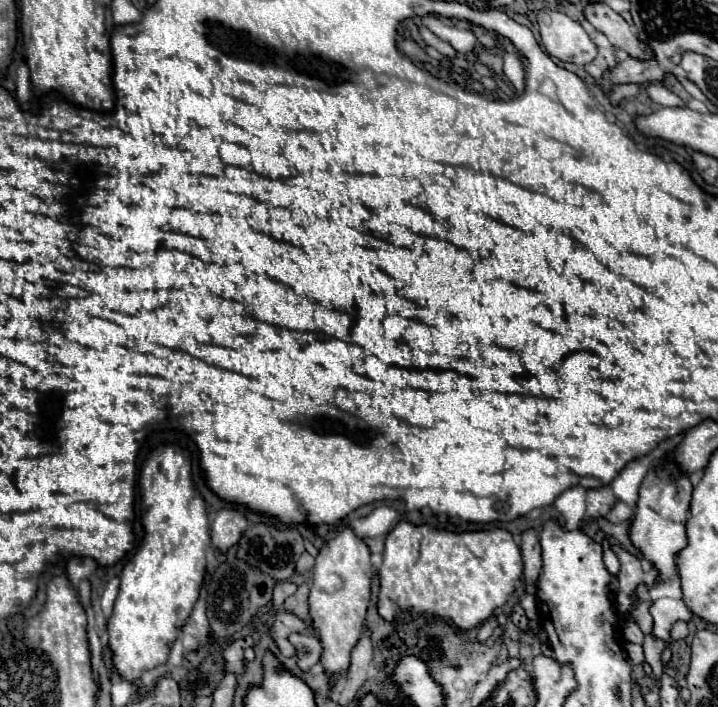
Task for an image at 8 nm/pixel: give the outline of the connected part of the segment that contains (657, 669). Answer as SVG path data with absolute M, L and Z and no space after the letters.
M647 635L645 637L645 641L643 641L642 647L645 649L645 659L647 659L647 661L649 661L649 665L653 667L653 675L651 675L651 679L653 679L655 683L659 683L661 673L663 673L661 655L663 655L663 651L665 651L667 643L665 643L663 639L659 639L659 637Z

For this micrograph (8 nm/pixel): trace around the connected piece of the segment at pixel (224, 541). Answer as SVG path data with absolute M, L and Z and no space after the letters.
M221 509L211 527L213 547L221 553L227 553L233 545L239 543L243 531L249 527L245 515L233 509Z

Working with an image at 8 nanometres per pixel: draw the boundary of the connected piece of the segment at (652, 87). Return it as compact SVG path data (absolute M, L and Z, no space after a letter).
M651 83L646 88L646 92L651 100L663 106L682 107L685 105L684 101L680 97L660 83Z

